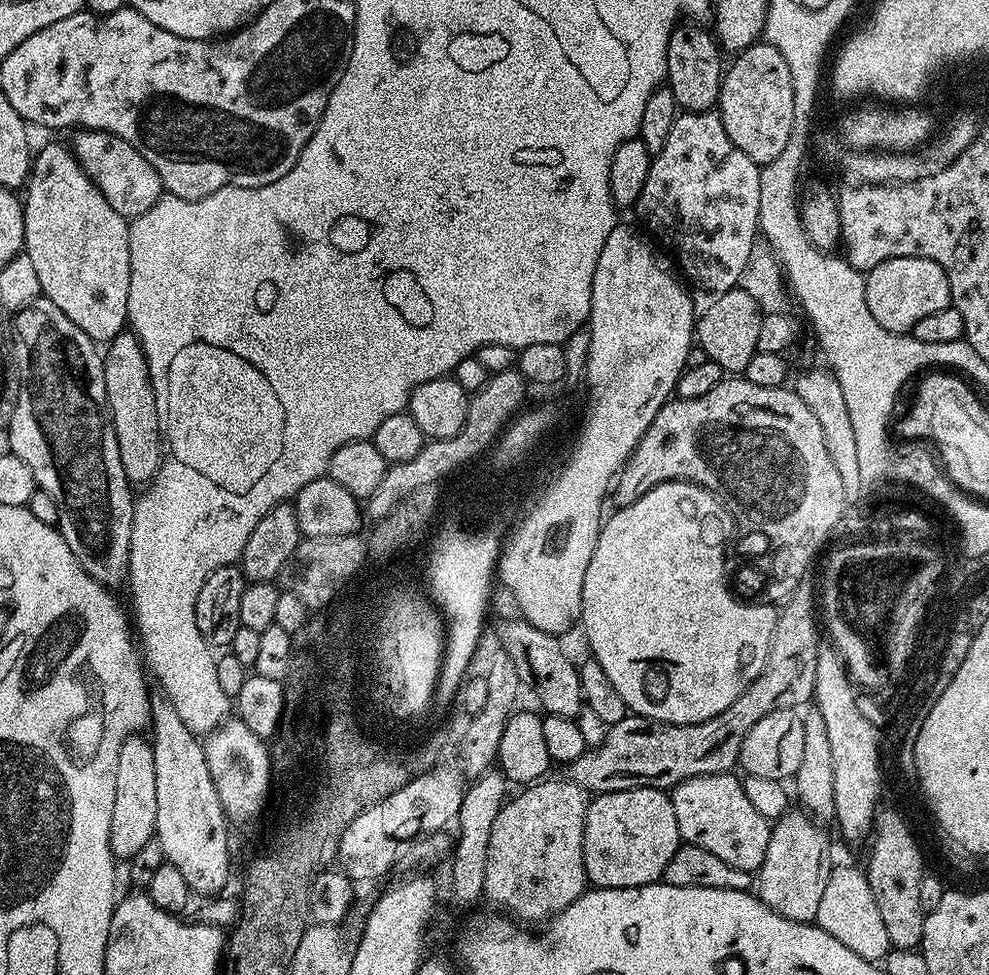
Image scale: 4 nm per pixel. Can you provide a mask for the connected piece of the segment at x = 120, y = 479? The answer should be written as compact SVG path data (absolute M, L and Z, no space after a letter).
M43 298L34 299L17 311L12 317L12 326L15 347L20 353L22 382L13 420L7 429L11 452L34 470L37 489L58 502L60 533L66 538L66 546L70 546L74 558L78 558L82 570L105 588L116 590L128 578L134 488L126 478L126 470L122 470L122 458L118 458L118 438L108 410L101 349L95 340L82 334L54 302Z

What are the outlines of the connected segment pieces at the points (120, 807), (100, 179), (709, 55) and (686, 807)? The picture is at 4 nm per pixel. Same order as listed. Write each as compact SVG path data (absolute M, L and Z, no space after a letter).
M133 734L122 742L118 774L114 774L114 814L110 814L110 850L113 857L131 858L156 835L158 785L154 775L152 745L143 735Z
M80 130L76 136L70 140L72 153L82 166L82 170L91 178L94 183L102 190L106 202L118 210L126 218L135 218L146 214L150 206L154 206L160 201L164 192L164 184L158 178L158 170L130 146L122 138L118 138L109 132L94 132L91 130Z
M680 22L670 34L666 66L666 87L674 94L677 109L684 112L707 112L717 107L720 83L724 80L725 61L720 61L722 49L713 33L700 22Z
M719 772L686 778L671 789L670 795L683 843L702 846L702 850L710 850L710 854L730 862L730 866L738 866L738 870L759 870L766 858L766 846L770 846L772 824L746 799L739 775Z

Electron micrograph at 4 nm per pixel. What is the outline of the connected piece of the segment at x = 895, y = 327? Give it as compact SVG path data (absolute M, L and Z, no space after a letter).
M921 256L890 258L886 262L874 266L874 270L870 270L865 275L864 285L866 286L866 306L870 306L870 314L874 314L874 319L891 332L911 333L912 328L922 318L949 307L952 302L950 286L942 266L938 266L938 262L934 262L930 258L922 258Z

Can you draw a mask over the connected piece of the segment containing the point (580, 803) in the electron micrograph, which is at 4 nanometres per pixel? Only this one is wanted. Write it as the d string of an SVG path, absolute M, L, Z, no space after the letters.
M567 778L552 779L517 791L520 793L504 803L490 826L483 899L528 926L551 920L589 887L584 869L584 824L590 794Z

